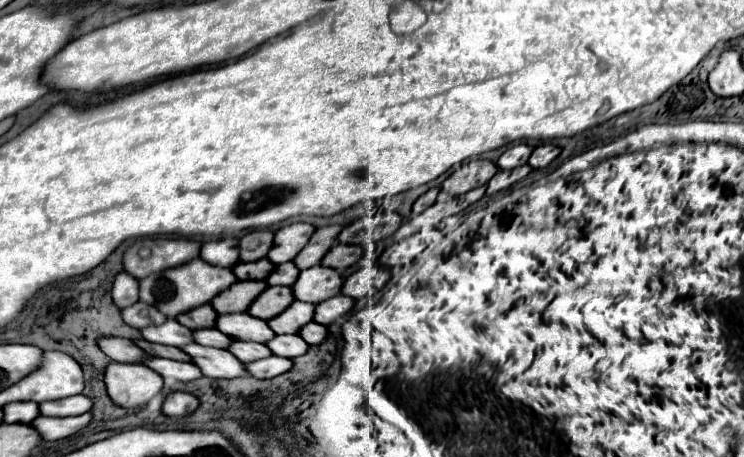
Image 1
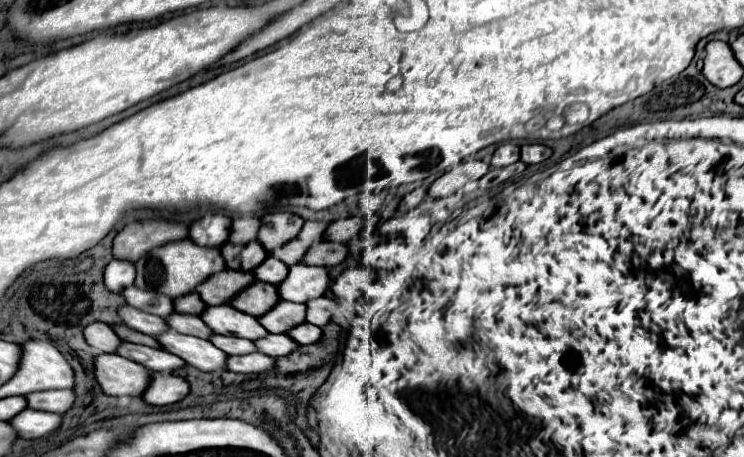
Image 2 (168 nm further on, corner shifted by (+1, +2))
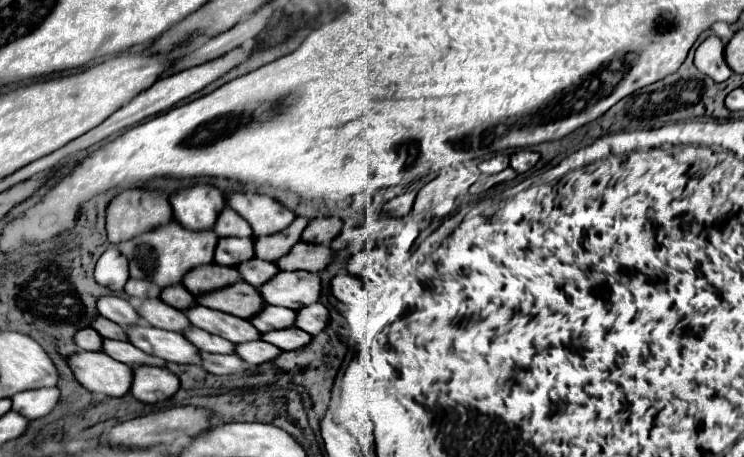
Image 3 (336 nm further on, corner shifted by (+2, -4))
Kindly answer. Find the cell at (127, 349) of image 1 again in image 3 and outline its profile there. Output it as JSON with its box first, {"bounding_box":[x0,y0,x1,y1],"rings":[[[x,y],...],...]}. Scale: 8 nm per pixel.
{"bounding_box":[75,328,103,352],"rings":[[[83,328],[83,330],[77,330],[77,334],[75,334],[75,344],[81,350],[97,352],[97,350],[101,350],[101,342],[103,342],[103,338],[93,328]]]}

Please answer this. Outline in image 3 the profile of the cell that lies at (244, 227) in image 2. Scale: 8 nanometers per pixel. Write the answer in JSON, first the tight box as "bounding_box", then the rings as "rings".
{"bounding_box":[213,208,251,238],"rings":[[[223,208],[221,214],[217,216],[217,222],[213,226],[215,234],[219,238],[225,238],[225,236],[239,236],[239,238],[245,238],[245,236],[251,236],[251,226],[249,222],[245,222],[245,218],[241,218],[235,210],[231,208]]]}

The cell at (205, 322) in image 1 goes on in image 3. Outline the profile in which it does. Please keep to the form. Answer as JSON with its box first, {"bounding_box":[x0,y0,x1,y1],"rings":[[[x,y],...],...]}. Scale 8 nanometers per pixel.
{"bounding_box":[159,284,195,310],"rings":[[[173,284],[173,286],[163,288],[159,298],[161,298],[163,302],[167,302],[169,306],[177,308],[177,310],[185,310],[185,308],[189,308],[189,306],[195,304],[195,296],[189,294],[189,292],[185,290],[185,286],[181,286],[181,284]]]}

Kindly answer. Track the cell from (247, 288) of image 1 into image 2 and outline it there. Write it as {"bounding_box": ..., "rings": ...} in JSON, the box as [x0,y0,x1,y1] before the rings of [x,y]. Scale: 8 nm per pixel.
{"bounding_box":[198,268,256,306],"rings":[[[226,268],[218,272],[218,276],[212,276],[210,280],[206,280],[206,284],[198,288],[198,294],[208,306],[222,306],[222,304],[230,304],[232,296],[240,294],[254,280],[256,278],[252,272],[234,272]]]}

